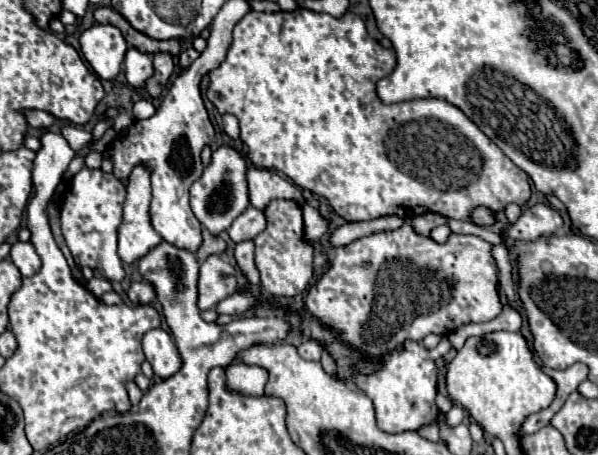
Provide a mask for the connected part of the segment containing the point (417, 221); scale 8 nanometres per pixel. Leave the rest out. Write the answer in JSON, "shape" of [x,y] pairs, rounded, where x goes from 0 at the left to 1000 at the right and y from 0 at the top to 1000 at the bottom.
{"shape":[[[707,468],[687,481],[687,495],[694,503],[694,512],[704,512],[711,521],[717,521],[721,503],[727,503],[731,495],[747,495],[747,481],[734,468]]]}

